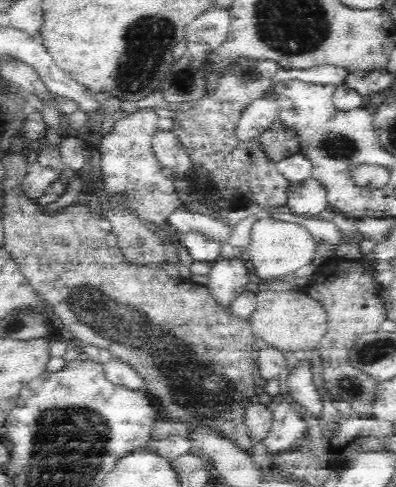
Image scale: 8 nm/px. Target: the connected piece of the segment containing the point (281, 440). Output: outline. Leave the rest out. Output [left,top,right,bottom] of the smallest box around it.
[263,394,307,458]

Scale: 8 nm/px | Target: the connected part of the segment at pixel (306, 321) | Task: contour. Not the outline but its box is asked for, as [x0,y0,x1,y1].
[250,290,329,353]

